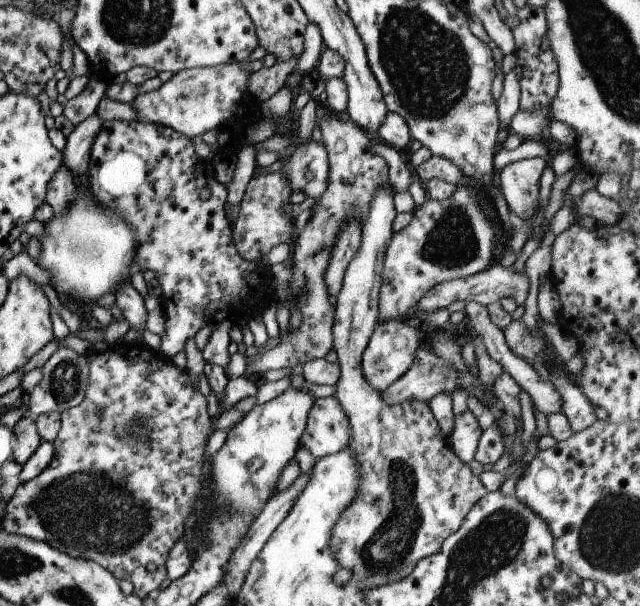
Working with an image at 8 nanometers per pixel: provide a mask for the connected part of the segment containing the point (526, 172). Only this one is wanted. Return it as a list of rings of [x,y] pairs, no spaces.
[[[530,158],[512,162],[500,170],[499,188],[503,200],[508,211],[522,221],[530,222],[539,211],[537,188],[545,164],[542,158]]]

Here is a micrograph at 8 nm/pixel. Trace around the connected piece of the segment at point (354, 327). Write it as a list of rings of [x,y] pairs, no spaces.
[[[383,184],[375,190],[375,196],[369,202],[367,218],[363,220],[363,226],[360,226],[359,252],[357,256],[351,258],[343,276],[341,290],[333,301],[335,312],[333,312],[331,329],[332,350],[336,354],[336,363],[339,365],[339,378],[334,384],[333,396],[339,402],[349,423],[347,450],[359,464],[359,482],[357,482],[355,498],[341,512],[337,522],[331,526],[329,550],[337,560],[337,568],[350,572],[352,583],[364,590],[399,582],[405,576],[409,576],[419,559],[439,552],[447,536],[461,526],[471,507],[486,493],[479,477],[471,475],[467,463],[459,460],[445,444],[445,438],[429,411],[428,403],[411,401],[399,406],[387,406],[381,400],[381,392],[373,390],[365,382],[361,372],[361,354],[378,321],[377,306],[382,260],[391,235],[394,233],[391,230],[391,222],[396,215],[393,208],[394,193],[390,184]]]

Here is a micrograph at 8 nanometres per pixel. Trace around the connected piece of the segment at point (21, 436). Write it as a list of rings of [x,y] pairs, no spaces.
[[[24,415],[14,424],[11,432],[14,438],[11,459],[17,464],[25,464],[42,441],[37,434],[36,421]]]

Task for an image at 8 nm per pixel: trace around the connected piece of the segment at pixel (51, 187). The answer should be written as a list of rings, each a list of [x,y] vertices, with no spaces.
[[[61,165],[61,168],[53,174],[53,178],[47,182],[45,188],[45,202],[51,206],[53,213],[59,214],[67,208],[67,204],[73,200],[76,180],[71,176],[71,172]]]

